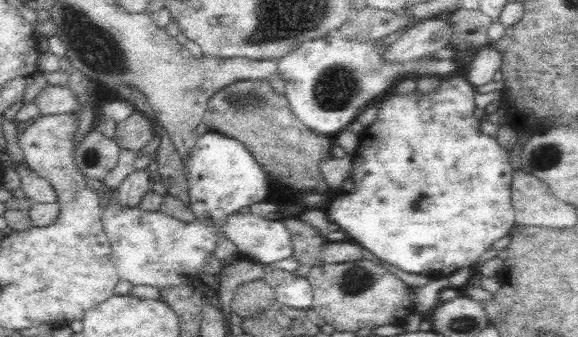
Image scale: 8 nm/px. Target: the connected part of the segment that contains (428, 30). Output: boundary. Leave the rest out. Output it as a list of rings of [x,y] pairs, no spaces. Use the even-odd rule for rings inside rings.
[[[441,18],[410,24],[407,32],[396,36],[395,42],[387,46],[383,59],[388,64],[407,64],[449,46],[451,36],[452,26]]]

